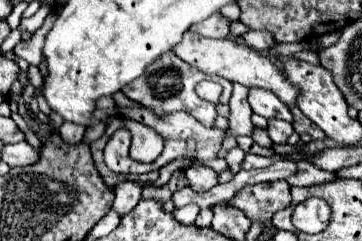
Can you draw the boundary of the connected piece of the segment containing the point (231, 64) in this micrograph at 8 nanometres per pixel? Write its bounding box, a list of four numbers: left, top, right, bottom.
[173,32,297,104]

